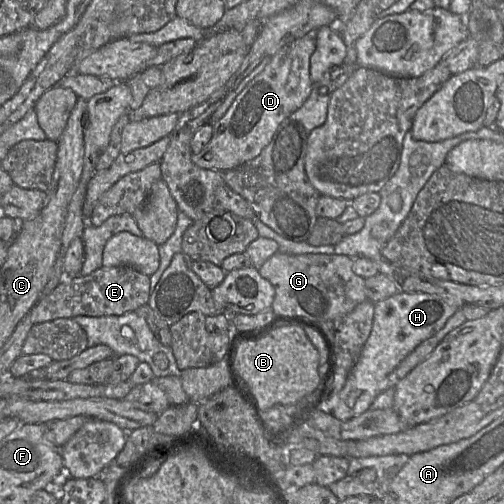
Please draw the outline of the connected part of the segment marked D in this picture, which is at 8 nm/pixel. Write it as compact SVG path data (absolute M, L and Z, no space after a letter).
M309 33L271 56L265 69L236 96L226 113L212 123L212 137L200 152L192 153L193 163L203 169L226 171L257 157L269 144L280 123L309 97L313 89L310 57L315 48L315 34Z

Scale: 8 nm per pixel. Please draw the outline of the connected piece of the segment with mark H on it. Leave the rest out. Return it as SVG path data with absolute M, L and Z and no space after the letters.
M398 292L374 303L372 330L346 383L332 402L331 414L347 421L366 412L383 391L383 381L424 340L435 335L458 308L438 295Z

